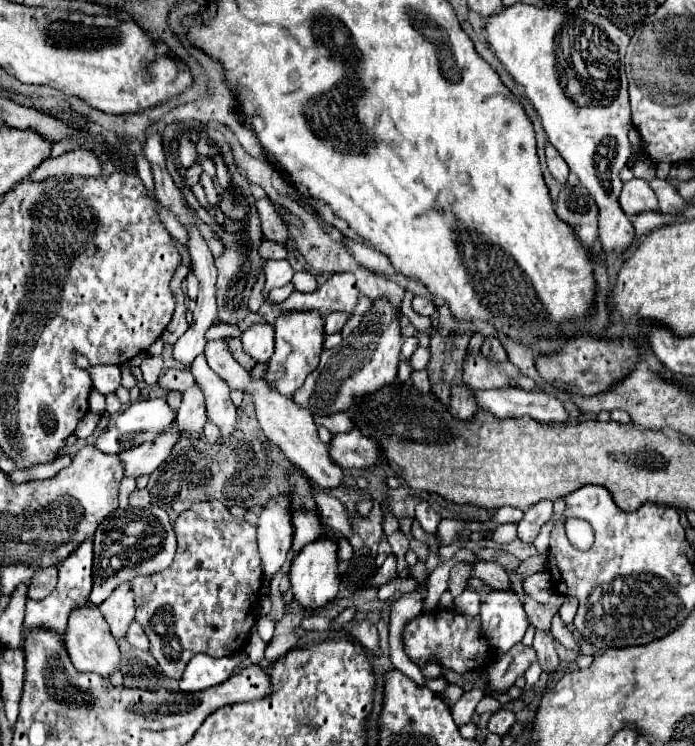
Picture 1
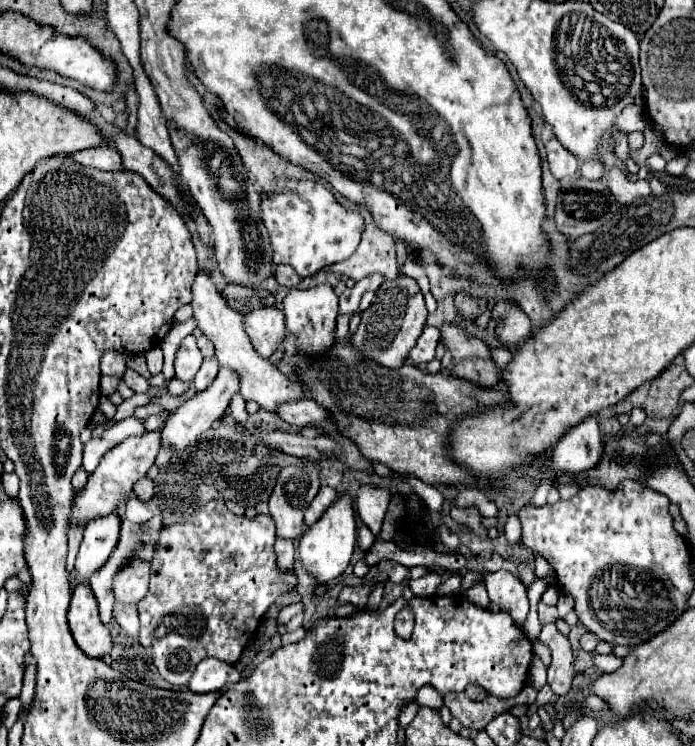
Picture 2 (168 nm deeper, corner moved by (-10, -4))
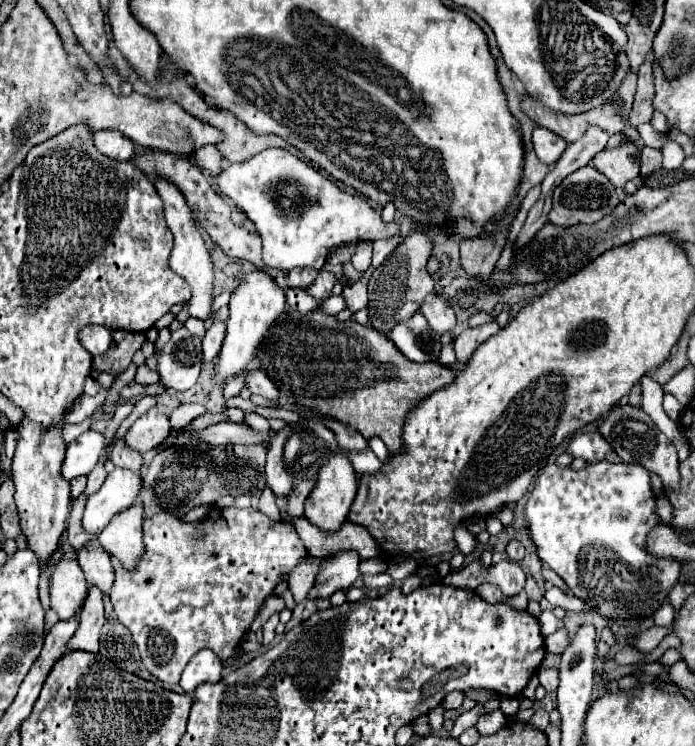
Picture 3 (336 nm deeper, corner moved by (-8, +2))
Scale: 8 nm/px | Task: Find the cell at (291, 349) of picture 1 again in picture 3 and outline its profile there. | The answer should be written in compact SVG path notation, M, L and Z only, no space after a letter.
M319 270L319 276L315 278L315 282L305 290L309 296L313 296L315 300L325 300L331 296L331 290L335 286L337 278L331 274L331 272L325 272L325 270Z

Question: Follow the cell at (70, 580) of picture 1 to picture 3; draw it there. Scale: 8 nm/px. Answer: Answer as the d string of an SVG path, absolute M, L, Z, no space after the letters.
M115 468L107 474L99 492L91 494L83 514L83 528L89 534L101 534L103 528L129 506L135 504L141 490L141 478L129 470Z

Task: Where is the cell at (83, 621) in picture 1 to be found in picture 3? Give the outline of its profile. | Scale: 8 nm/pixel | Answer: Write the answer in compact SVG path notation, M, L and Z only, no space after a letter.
M77 560L59 562L51 574L51 608L59 620L71 620L81 614L87 598L87 580Z

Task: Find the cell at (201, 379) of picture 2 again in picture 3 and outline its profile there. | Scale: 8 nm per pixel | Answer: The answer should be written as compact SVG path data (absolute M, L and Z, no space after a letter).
M213 322L213 326L203 336L203 360L205 362L211 362L217 356L217 352L221 350L223 338L225 338L225 324Z

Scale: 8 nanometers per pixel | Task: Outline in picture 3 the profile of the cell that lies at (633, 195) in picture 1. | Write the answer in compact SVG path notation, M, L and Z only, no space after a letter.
M621 144L613 150L601 150L593 164L603 172L615 188L625 188L627 182L639 176L639 148L633 144Z

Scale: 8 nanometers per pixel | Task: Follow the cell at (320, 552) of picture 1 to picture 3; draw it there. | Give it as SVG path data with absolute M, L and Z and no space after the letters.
M335 454L325 466L321 466L317 484L305 502L305 518L323 532L339 532L341 526L347 522L347 514L355 500L355 494L357 494L355 470L343 454Z

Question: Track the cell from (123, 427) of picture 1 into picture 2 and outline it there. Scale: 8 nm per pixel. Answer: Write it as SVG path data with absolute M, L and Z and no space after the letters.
M135 416L125 418L121 422L115 422L111 428L105 426L103 430L95 432L93 438L85 444L83 448L83 470L87 470L87 474L95 472L95 466L99 464L99 460L103 458L103 454L111 448L115 448L119 442L123 442L127 436L141 436L145 434L145 428L141 424L141 420L137 420Z

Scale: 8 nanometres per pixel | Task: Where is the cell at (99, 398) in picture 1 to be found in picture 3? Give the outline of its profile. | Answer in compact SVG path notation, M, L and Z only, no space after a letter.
M113 332L113 348L99 358L93 358L93 368L97 374L109 372L113 376L119 376L129 364L133 354L141 348L145 342L145 334L133 334L133 332Z

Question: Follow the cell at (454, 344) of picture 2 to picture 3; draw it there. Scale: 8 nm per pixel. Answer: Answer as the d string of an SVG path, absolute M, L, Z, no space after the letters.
M429 296L425 298L425 304L421 304L421 312L429 322L429 328L437 334L447 334L455 330L455 312L445 304L441 296Z

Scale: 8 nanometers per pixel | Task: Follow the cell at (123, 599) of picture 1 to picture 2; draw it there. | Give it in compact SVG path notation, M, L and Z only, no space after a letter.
M131 558L131 562L127 562L119 574L115 574L115 598L123 604L137 604L147 594L149 574L151 562L139 562L139 558Z

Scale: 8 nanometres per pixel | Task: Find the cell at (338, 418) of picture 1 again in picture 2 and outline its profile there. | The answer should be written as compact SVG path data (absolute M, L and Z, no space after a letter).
M301 398L299 402L283 402L283 406L279 406L277 410L277 416L297 428L317 422L329 422L327 410L321 408L317 402L313 402L311 398Z

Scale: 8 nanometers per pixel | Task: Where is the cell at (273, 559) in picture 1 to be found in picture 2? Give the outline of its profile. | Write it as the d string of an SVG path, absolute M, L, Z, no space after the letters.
M305 458L303 462L289 464L289 466L281 468L277 482L275 482L275 488L271 492L271 498L269 498L269 512L271 512L271 518L275 520L277 536L297 540L303 534L303 514L305 514L309 502L315 498L315 494L321 488L317 464L319 462Z

